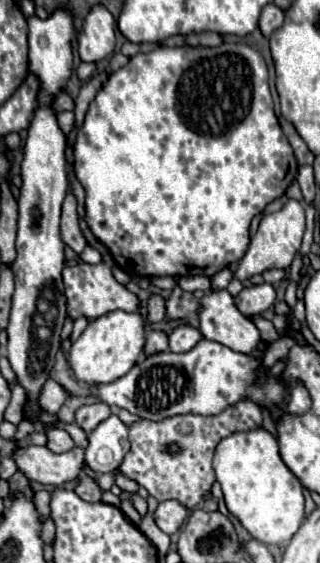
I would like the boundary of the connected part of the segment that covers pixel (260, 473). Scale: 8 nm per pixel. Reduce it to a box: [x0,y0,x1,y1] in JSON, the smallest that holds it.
[213,429,303,545]

